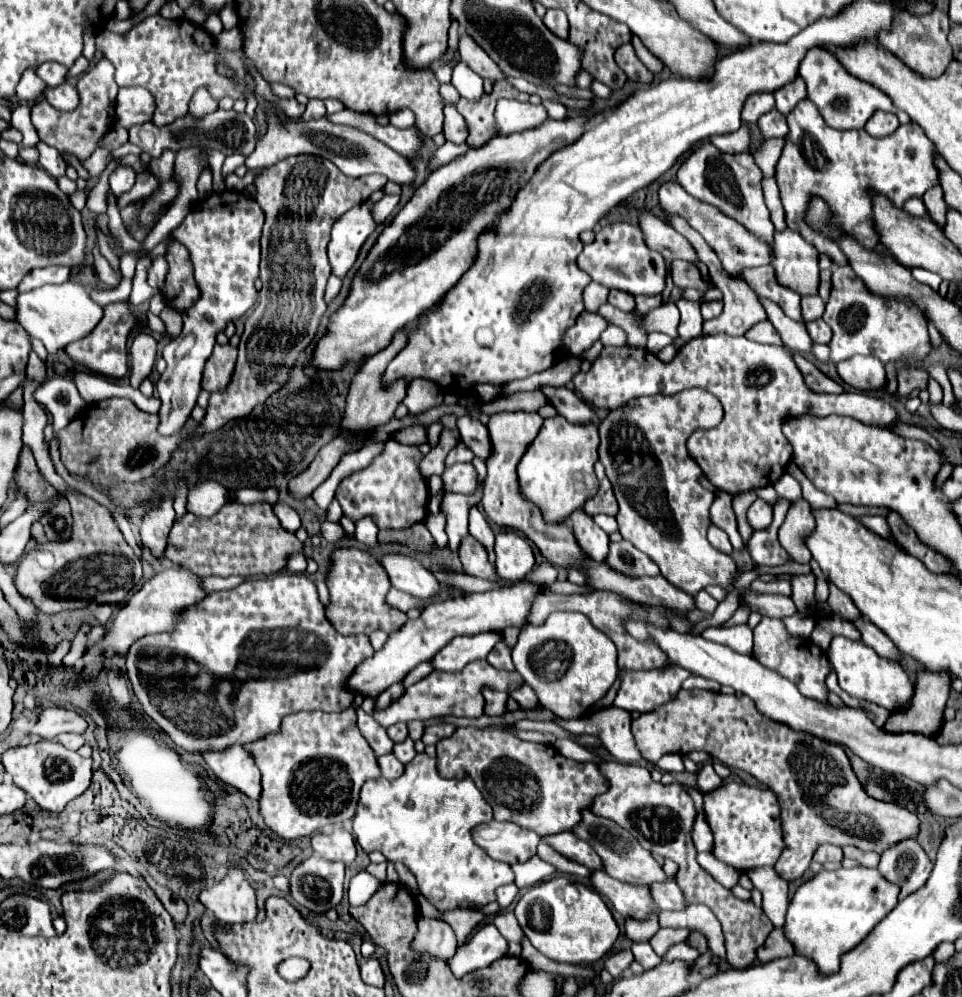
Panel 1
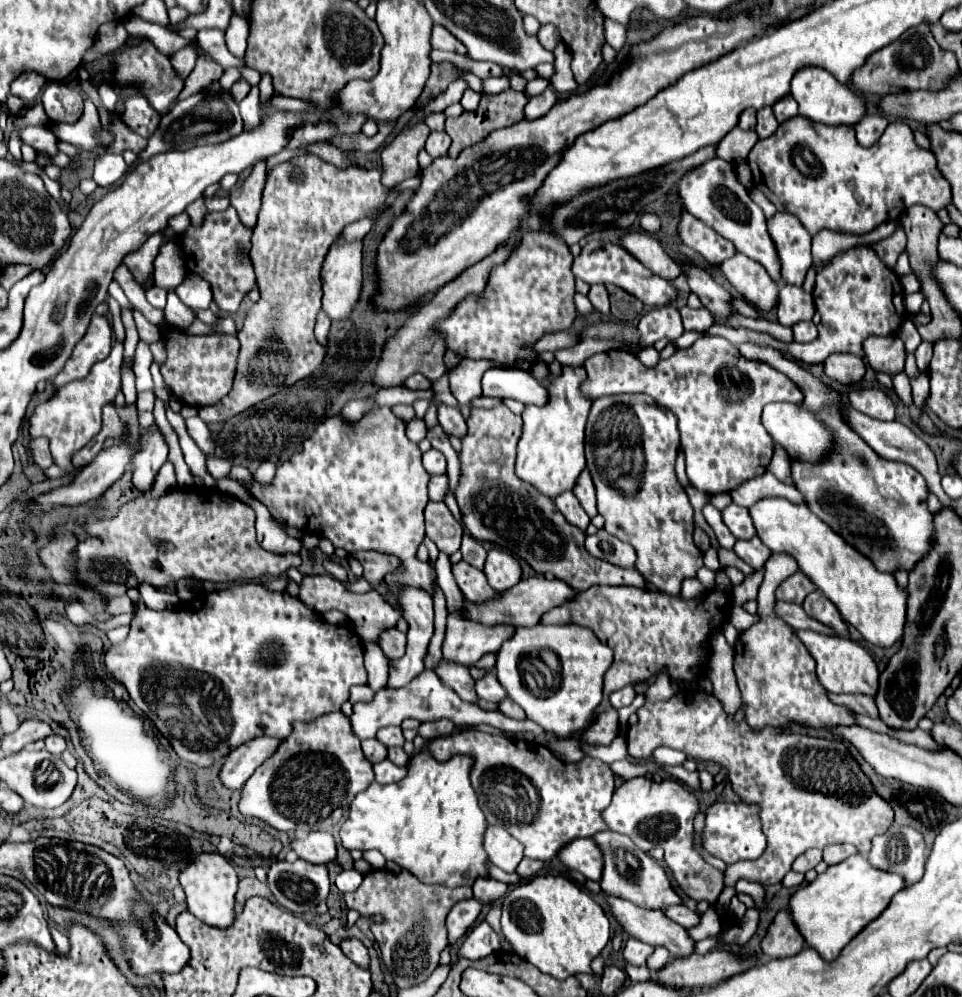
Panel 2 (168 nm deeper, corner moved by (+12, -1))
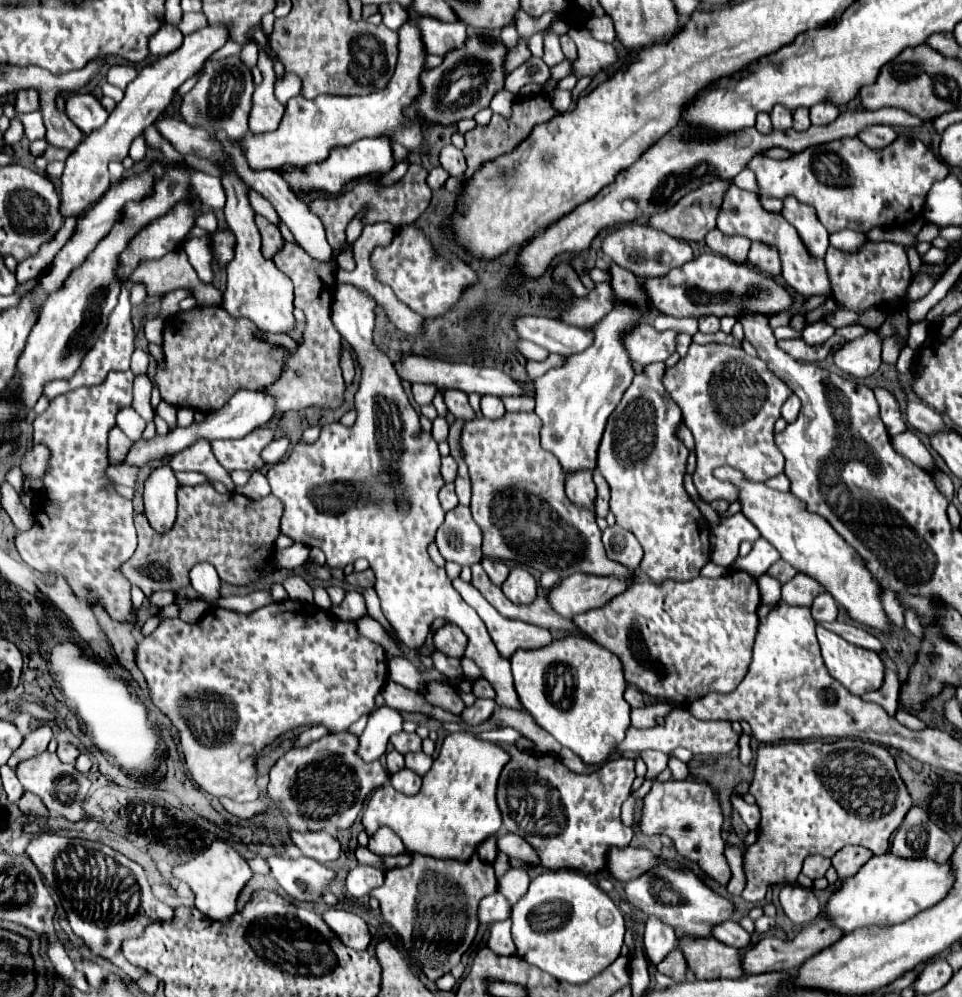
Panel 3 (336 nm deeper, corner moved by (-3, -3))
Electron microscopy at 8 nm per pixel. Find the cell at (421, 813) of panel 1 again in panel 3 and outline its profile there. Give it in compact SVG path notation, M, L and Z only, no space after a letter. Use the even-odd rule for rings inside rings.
M451 733L445 737L439 757L433 761L433 767L429 773L423 775L423 787L417 795L403 795L395 791L391 785L379 787L363 813L363 829L369 837L381 827L391 827L397 837L401 837L407 853L421 853L431 855L435 859L455 859L461 863L467 863L477 853L477 847L487 841L491 835L497 835L501 829L501 813L495 801L495 789L497 779L503 769L503 765L509 761L509 755L487 741L475 739L471 733Z

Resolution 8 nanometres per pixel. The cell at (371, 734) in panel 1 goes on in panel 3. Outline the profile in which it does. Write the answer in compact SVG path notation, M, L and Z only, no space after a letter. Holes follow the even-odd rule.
M391 749L391 751L387 753L385 761L387 761L387 769L389 769L391 773L395 773L395 771L399 771L399 769L405 767L405 763L403 763L403 755L401 755L399 751L395 751L395 749Z

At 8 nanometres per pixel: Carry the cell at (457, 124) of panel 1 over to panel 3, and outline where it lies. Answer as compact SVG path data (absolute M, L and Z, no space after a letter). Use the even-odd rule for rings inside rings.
M445 145L439 153L439 163L453 175L453 177L461 177L465 173L465 157L463 153L453 147L453 145Z

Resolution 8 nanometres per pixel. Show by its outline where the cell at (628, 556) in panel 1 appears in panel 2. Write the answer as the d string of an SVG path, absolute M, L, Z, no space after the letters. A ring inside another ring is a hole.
M604 529L586 537L586 549L590 555L618 567L634 567L634 561L636 561L636 551L628 543L616 539Z

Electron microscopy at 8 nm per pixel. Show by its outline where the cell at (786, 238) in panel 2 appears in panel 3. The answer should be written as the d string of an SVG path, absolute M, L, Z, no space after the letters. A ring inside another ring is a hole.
M787 197L783 203L785 203L785 207L783 207L781 215L787 219L787 223L791 223L797 229L797 233L799 233L803 245L807 247L807 251L811 253L811 257L823 259L825 251L829 247L829 233L819 223L815 209L799 203L793 197Z

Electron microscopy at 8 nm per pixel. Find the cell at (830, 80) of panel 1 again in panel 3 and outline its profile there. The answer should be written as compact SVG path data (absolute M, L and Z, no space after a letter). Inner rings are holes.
M821 103L811 107L811 123L813 125L829 125L839 117L839 105L837 103Z

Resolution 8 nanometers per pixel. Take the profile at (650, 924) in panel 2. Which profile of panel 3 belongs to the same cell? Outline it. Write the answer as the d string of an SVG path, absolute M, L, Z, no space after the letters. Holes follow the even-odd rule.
M681 939L679 949L685 953L689 969L697 979L741 977L741 951L727 947L717 939Z

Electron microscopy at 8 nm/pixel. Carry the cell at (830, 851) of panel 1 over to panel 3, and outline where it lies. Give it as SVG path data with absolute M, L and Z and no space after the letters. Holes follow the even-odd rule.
M811 855L809 859L805 859L803 863L803 873L811 879L823 877L827 873L827 869L831 867L831 859L827 857L819 857L819 855Z

